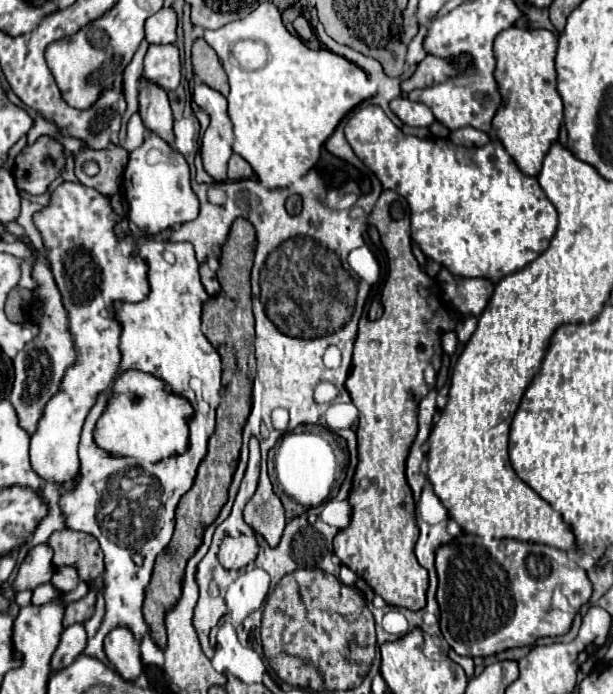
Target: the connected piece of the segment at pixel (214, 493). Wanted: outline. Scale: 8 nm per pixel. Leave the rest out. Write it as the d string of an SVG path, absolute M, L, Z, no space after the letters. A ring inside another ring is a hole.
M216 418L216 432L212 434L212 438L208 440L208 454L202 460L194 486L188 494L184 494L184 498L178 504L176 510L176 530L172 536L170 546L156 558L156 566L154 566L154 574L150 580L150 586L146 590L146 600L144 600L144 618L146 624L150 626L152 638L154 642L164 648L166 644L166 626L164 626L164 614L176 606L178 598L180 598L180 582L184 578L184 568L186 562L194 556L194 552L200 548L202 544L202 532L206 526L210 526L216 516L220 514L222 506L228 500L228 488L230 488L230 480L234 476L234 470L238 466L238 456L240 456L240 446L242 446L242 428L244 428L246 420L218 420Z

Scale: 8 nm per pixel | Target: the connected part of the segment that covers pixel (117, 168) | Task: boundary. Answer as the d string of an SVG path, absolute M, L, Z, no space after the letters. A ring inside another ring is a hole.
M108 146L104 150L92 150L92 148L82 148L80 152L74 154L74 172L76 178L90 188L96 188L104 196L114 196L120 190L122 182L122 172L128 162L128 152L122 146ZM86 160L96 160L100 166L98 176L86 176L82 172L82 162Z

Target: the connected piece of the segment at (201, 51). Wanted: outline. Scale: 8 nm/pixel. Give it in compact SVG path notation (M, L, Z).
M198 38L192 46L192 68L206 86L218 90L224 96L228 94L228 76L218 60L218 54L202 38Z

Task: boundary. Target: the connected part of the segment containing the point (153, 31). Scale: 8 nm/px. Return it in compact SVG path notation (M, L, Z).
M164 6L154 16L146 20L146 40L148 44L174 44L176 42L176 12Z

